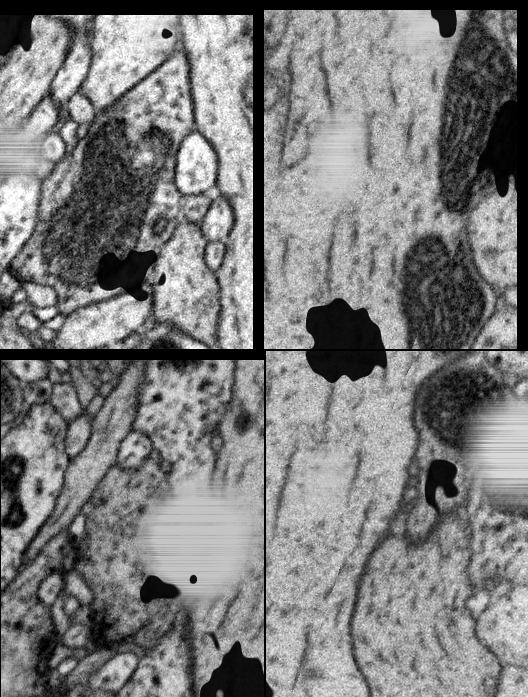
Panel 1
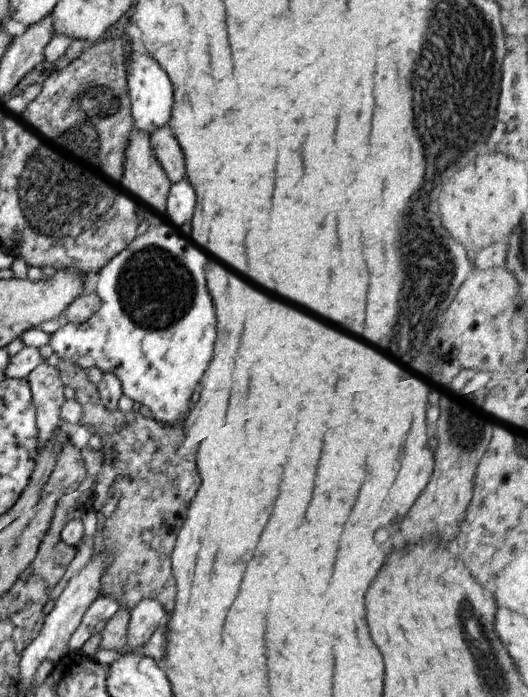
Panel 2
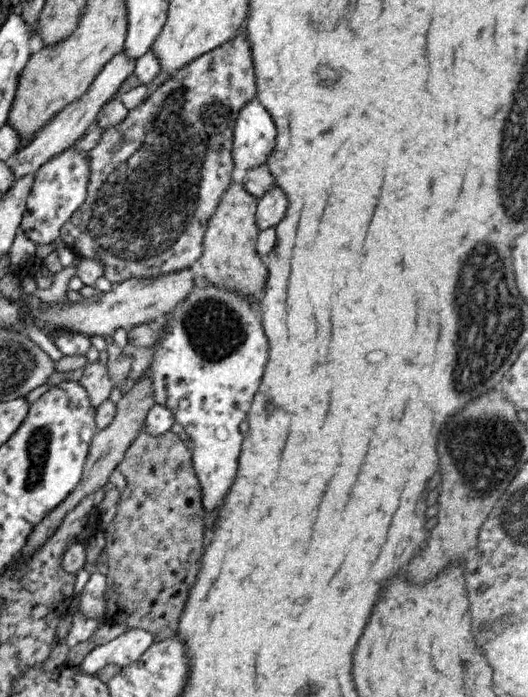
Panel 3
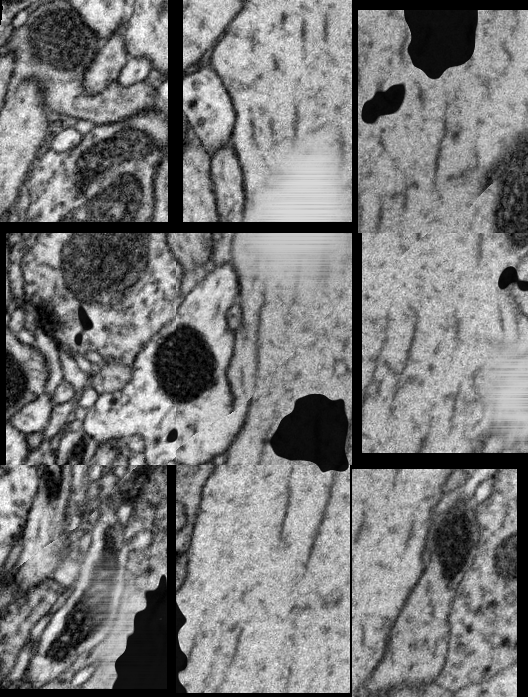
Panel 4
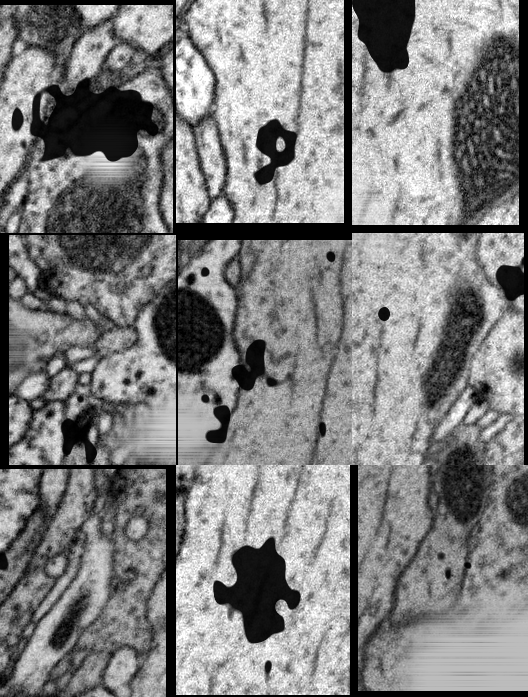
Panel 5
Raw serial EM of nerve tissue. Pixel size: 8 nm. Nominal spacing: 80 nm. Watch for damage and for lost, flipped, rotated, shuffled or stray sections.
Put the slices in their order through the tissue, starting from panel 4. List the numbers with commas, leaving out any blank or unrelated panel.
4, 5, 2, 3, 1

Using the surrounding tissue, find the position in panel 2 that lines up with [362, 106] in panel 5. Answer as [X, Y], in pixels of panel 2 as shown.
[321, 82]

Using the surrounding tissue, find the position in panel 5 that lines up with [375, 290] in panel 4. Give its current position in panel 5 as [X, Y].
[349, 273]

